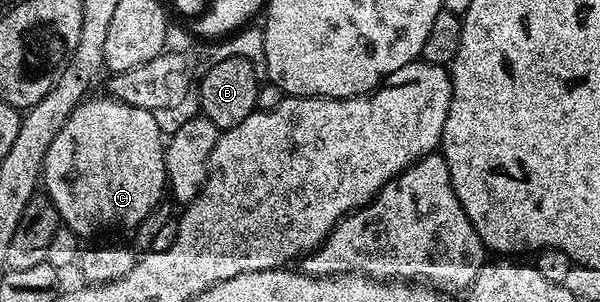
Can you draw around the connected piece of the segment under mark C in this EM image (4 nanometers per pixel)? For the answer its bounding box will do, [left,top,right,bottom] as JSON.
[42,99,168,238]

